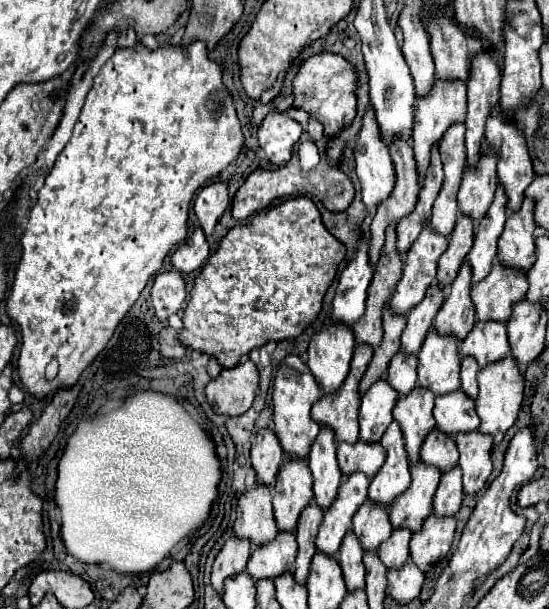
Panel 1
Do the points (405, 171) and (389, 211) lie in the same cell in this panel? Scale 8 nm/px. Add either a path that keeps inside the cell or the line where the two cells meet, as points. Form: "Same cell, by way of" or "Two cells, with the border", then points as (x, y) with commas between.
Same cell, by way of (408, 202)

